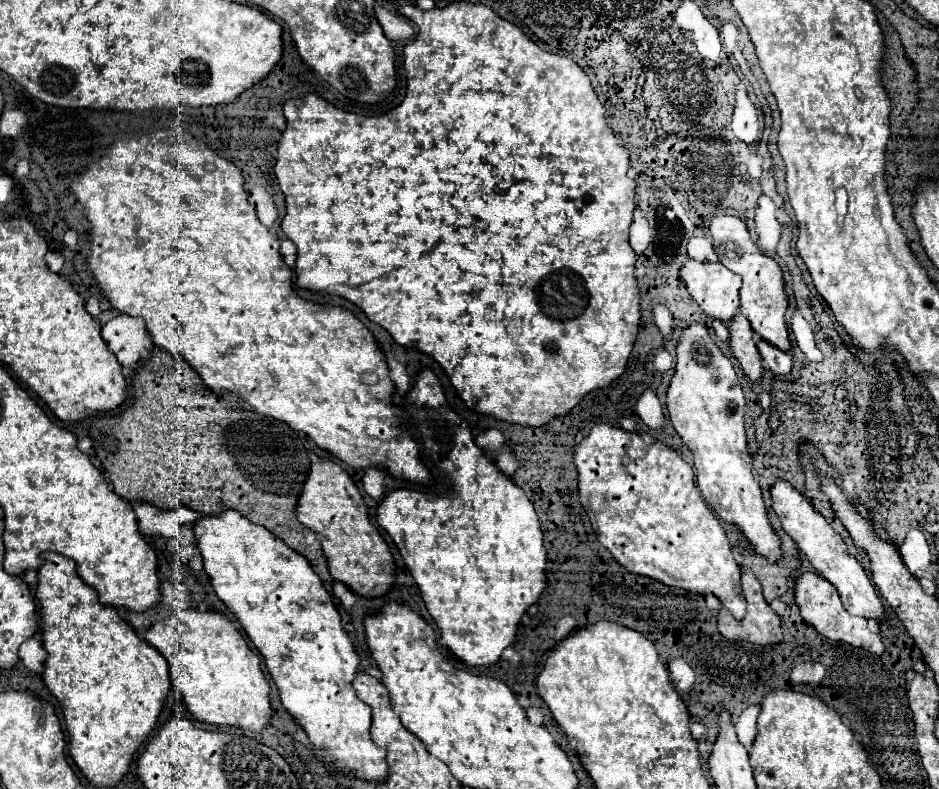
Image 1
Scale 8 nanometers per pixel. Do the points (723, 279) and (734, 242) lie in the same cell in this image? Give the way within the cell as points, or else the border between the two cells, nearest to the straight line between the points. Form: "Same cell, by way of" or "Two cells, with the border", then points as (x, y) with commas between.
Two cells, with the border (719, 262), (725, 268), (731, 270), (731, 272), (738, 274), (740, 279), (742, 279), (740, 311)

